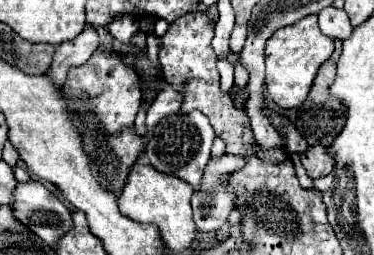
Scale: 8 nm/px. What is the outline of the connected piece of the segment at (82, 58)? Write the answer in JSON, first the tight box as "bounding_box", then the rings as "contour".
{"bounding_box":[46,23,100,87],"contour":[[[86,23],[86,29],[78,37],[64,41],[56,47],[54,57],[52,57],[52,65],[46,75],[52,79],[52,83],[56,87],[62,87],[66,81],[68,67],[76,67],[76,65],[86,63],[98,45],[100,45],[100,41],[98,41],[96,29],[90,23]]]}

